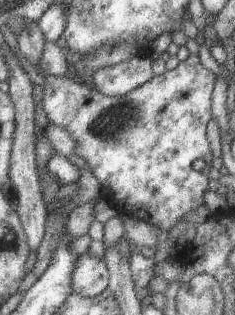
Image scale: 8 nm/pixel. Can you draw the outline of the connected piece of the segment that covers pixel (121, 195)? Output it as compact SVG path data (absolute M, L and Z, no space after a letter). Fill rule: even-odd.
M27 19L24 22L24 27L16 34L16 41L18 48L24 57L37 70L37 73L42 74L46 78L47 84L43 87L42 111L45 113L48 122L59 125L69 133L69 136L73 139L74 142L74 153L87 162L89 170L99 181L103 197L108 200L114 208L117 209L119 214L125 214L132 218L141 218L141 220L147 222L147 224L154 226L154 229L158 231L157 235L163 230L169 231L174 226L174 224L177 225L178 221L184 214L187 214L189 210L198 210L199 208L203 208L204 194L207 192L207 182L209 182L209 179L207 179L207 172L210 169L212 158L211 149L209 149L209 143L205 137L205 125L207 122L209 122L209 119L212 118L210 104L212 99L212 90L216 82L216 76L213 75L213 73L211 73L211 71L209 71L207 68L203 67L199 59L193 53L191 53L185 60L179 61L175 68L171 70L165 69L164 72L160 75L153 75L147 82L140 84L137 88L134 88L133 90L130 90L121 96L107 96L101 94L87 81L73 79L65 75L47 75L40 66L40 54L42 53L45 41L40 32L41 29L39 28L39 25L36 23L36 21L30 21ZM197 159L203 160L203 162L206 164L199 171L195 171L193 168L191 168L191 163L193 160Z

